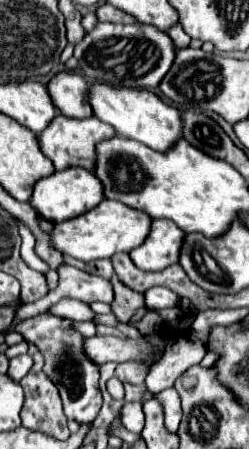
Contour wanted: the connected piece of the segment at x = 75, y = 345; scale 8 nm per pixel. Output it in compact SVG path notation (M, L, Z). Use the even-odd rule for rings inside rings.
M49 312L33 316L29 320L23 320L17 328L25 336L27 342L33 342L45 356L45 374L55 382L59 388L65 416L79 422L79 424L91 424L95 416L101 410L101 394L99 394L99 368L93 366L83 354L81 354L81 334L71 328L71 322L59 316L53 316Z

